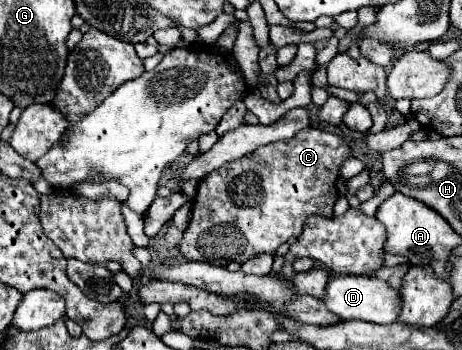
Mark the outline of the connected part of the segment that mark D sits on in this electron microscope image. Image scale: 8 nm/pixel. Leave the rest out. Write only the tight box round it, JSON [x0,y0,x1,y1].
[326,275,402,323]

